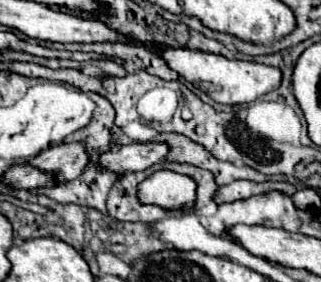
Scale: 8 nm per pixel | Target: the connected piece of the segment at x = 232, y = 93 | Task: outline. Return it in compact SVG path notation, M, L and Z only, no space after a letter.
M159 49L159 53L165 57L169 67L173 67L181 77L185 77L189 83L193 83L197 89L205 91L213 101L223 105L245 105L261 95L275 91L281 85L281 69L251 63L251 61L229 61L223 55L213 55L205 51L191 51L191 49Z

